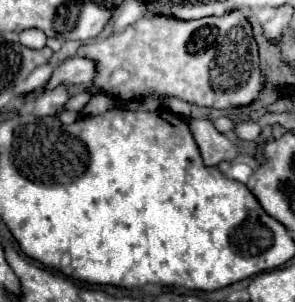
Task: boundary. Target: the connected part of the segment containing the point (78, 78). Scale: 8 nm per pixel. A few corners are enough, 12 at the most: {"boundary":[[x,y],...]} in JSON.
{"boundary":[[84,57],[60,63],[46,89],[60,83],[88,85],[96,77],[96,63]]}

